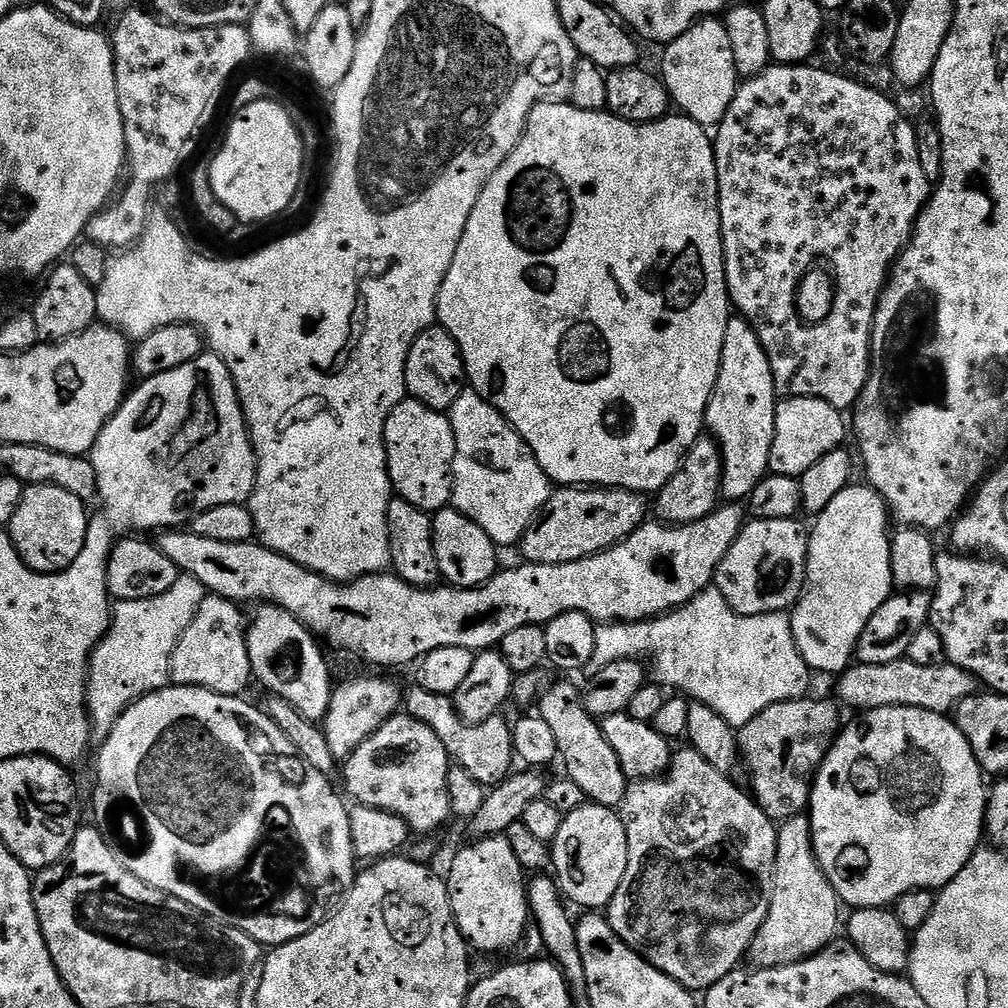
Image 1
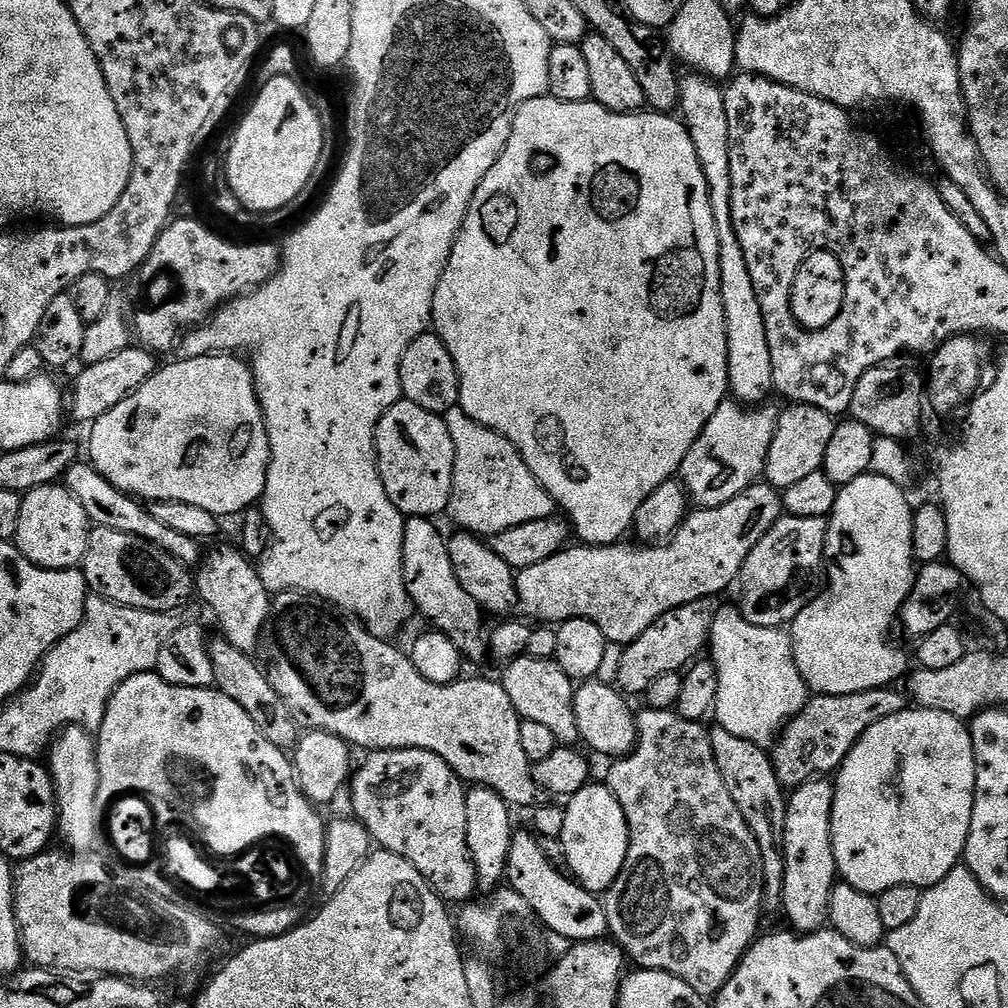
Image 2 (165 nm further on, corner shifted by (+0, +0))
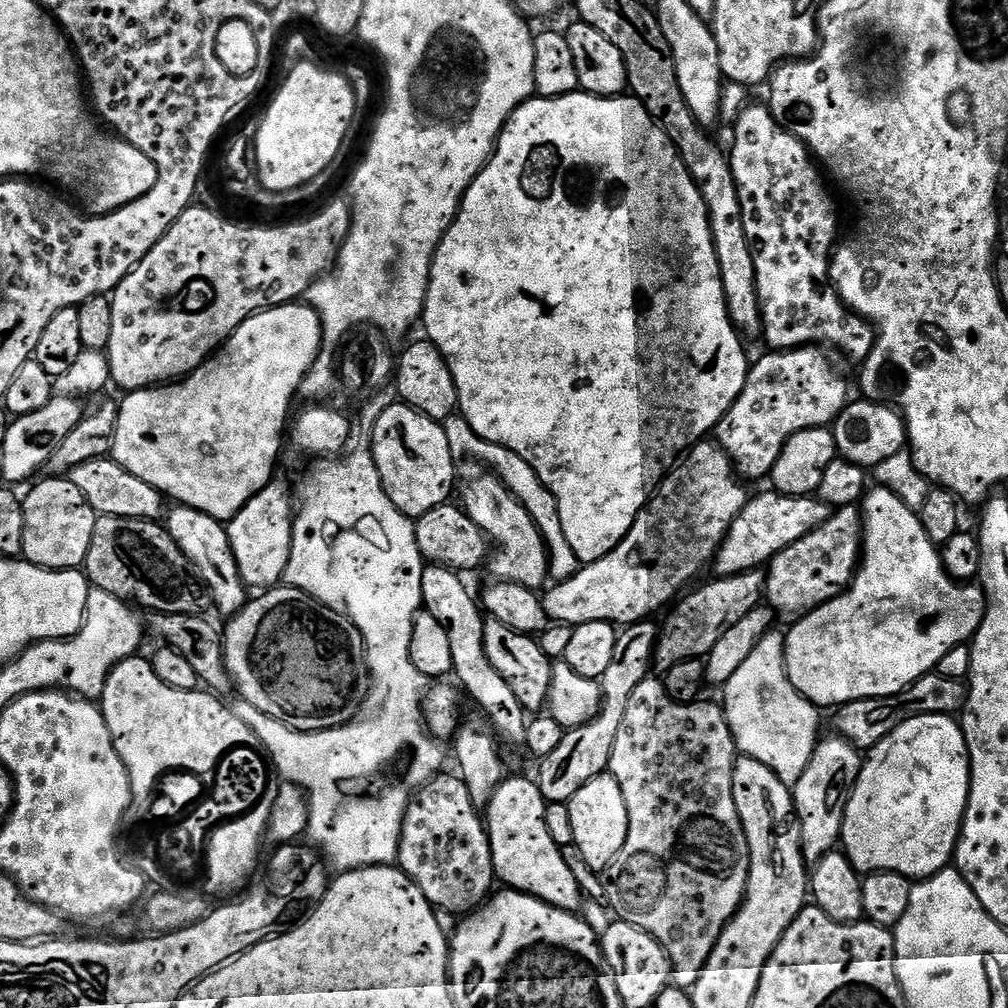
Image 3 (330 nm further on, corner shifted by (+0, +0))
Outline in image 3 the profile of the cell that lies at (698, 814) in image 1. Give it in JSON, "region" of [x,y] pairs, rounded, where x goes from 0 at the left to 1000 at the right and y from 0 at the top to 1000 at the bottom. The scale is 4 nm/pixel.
{"region":[[[644,673],[633,677],[633,681],[629,681],[629,688],[625,688],[625,700],[621,700],[621,708],[617,708],[617,720],[613,720],[613,732],[609,732],[609,744],[605,748],[603,757],[603,766],[613,776],[617,784],[617,796],[621,796],[623,822],[617,843],[613,843],[609,855],[601,862],[601,868],[598,870],[602,900],[611,913],[620,913],[625,919],[645,927],[645,931],[649,931],[656,937],[659,945],[663,948],[663,955],[667,958],[666,975],[680,982],[685,982],[690,977],[692,966],[696,966],[716,923],[730,910],[730,905],[738,894],[744,863],[740,827],[732,812],[732,800],[728,800],[728,760],[732,753],[730,734],[726,731],[722,714],[718,711],[717,701],[713,697],[698,697],[674,698],[669,696],[661,685],[658,674],[655,673],[651,675]]]}

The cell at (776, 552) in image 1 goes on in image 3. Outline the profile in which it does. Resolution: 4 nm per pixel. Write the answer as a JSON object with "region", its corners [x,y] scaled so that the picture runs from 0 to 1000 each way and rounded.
{"region":[[[850,501],[828,505],[812,526],[792,534],[760,563],[760,599],[767,608],[785,613],[800,611],[821,595],[840,587],[855,555],[857,522]]]}

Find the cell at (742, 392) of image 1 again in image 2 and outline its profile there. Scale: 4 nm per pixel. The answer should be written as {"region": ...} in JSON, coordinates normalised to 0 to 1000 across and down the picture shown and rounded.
{"region":[[[693,73],[680,74],[675,80],[674,114],[677,116],[681,129],[685,133],[685,141],[688,141],[688,150],[692,153],[692,161],[696,161],[696,173],[700,173],[700,188],[704,188],[704,208],[708,208],[708,224],[712,224],[712,268],[714,269],[714,291],[716,292],[716,308],[720,312],[720,335],[722,336],[722,388],[729,396],[739,403],[754,403],[759,400],[762,392],[767,392],[766,376],[768,362],[764,360],[764,339],[760,339],[760,319],[756,319],[756,304],[752,304],[752,292],[748,288],[748,280],[744,276],[744,268],[740,265],[740,256],[736,253],[736,244],[732,241],[732,232],[728,232],[728,216],[724,216],[724,121],[720,118],[720,101],[718,87],[709,79]]]}

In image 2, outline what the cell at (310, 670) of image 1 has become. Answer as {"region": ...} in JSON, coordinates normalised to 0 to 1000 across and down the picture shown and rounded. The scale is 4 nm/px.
{"region":[[[222,540],[207,552],[205,549],[193,568],[192,583],[218,618],[221,634],[236,641],[236,645],[250,649],[254,639],[256,643],[259,638],[262,620],[266,618],[268,589],[260,577],[257,563],[237,543],[234,544]]]}

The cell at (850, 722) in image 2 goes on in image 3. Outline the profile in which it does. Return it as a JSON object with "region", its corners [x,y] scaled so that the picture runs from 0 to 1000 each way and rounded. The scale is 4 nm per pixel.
{"region":[[[921,667],[911,677],[907,677],[899,685],[889,690],[876,690],[875,692],[859,692],[848,694],[842,698],[833,699],[829,710],[828,725],[846,740],[854,744],[864,744],[875,736],[895,716],[912,710],[942,710],[947,711],[955,703],[956,695],[960,692],[957,676],[946,673],[935,673],[935,669]]]}

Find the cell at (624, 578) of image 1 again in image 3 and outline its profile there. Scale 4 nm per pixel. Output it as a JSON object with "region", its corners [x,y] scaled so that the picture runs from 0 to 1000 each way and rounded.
{"region":[[[761,486],[755,492],[747,491],[740,503],[728,514],[720,534],[714,539],[708,557],[709,570],[731,571],[737,567],[754,565],[765,558],[780,542],[800,534],[821,517],[823,505],[813,495],[806,492],[778,492],[775,488]]]}

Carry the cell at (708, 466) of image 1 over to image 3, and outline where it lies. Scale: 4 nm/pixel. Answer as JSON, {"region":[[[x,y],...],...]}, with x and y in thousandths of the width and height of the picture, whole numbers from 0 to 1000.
{"region":[[[803,343],[766,347],[761,351],[763,353],[743,364],[736,391],[732,391],[728,403],[724,403],[708,426],[709,436],[722,451],[727,465],[739,477],[754,476],[757,472],[759,475],[785,433],[796,427],[828,422],[843,400],[841,381],[825,362],[820,348]]]}

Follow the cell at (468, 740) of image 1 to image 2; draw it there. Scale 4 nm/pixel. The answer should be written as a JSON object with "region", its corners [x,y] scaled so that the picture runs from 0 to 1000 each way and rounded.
{"region":[[[276,587],[269,592],[266,601],[266,618],[262,620],[260,628],[260,639],[261,643],[263,642],[262,651],[266,654],[264,666],[268,677],[272,681],[272,685],[276,685],[276,692],[280,692],[280,696],[284,696],[284,704],[288,704],[288,708],[293,712],[299,723],[326,726],[335,732],[339,732],[342,738],[353,744],[356,744],[356,742],[371,746],[387,744],[388,742],[427,744],[431,748],[435,748],[435,752],[438,752],[438,756],[442,756],[442,760],[446,760],[446,764],[450,764],[450,768],[455,770],[461,779],[490,784],[509,803],[524,802],[523,804],[531,804],[546,796],[544,786],[538,784],[538,780],[534,780],[534,776],[530,776],[527,761],[518,756],[516,737],[514,736],[517,712],[510,704],[510,696],[506,696],[506,688],[502,688],[500,680],[495,674],[463,675],[463,673],[457,673],[448,679],[423,677],[423,673],[419,673],[419,669],[415,669],[415,665],[411,665],[408,650],[404,646],[396,647],[389,640],[389,637],[367,629],[352,611],[334,603],[331,599],[324,599],[322,595],[316,595],[314,591],[307,591],[305,587]]]}

